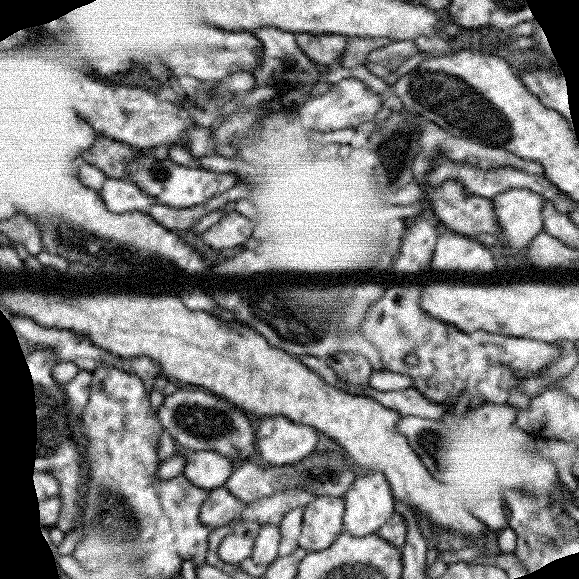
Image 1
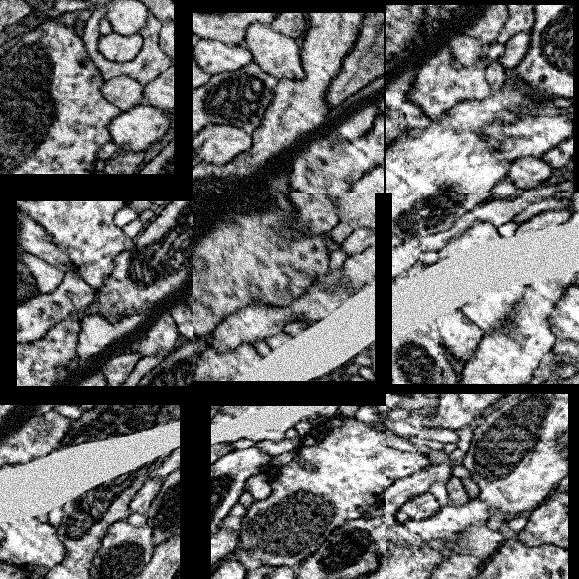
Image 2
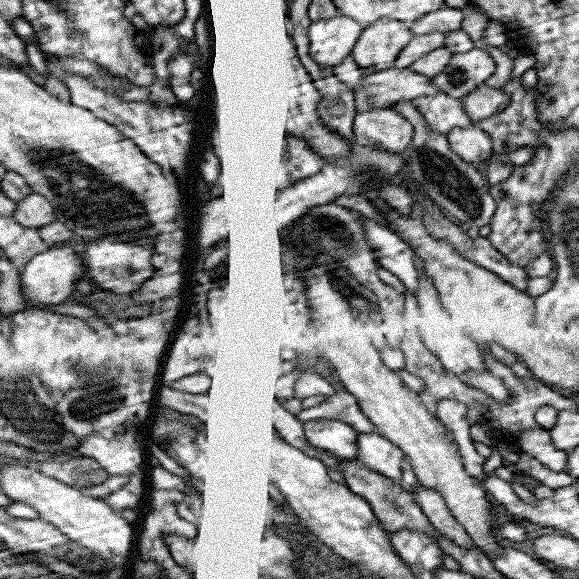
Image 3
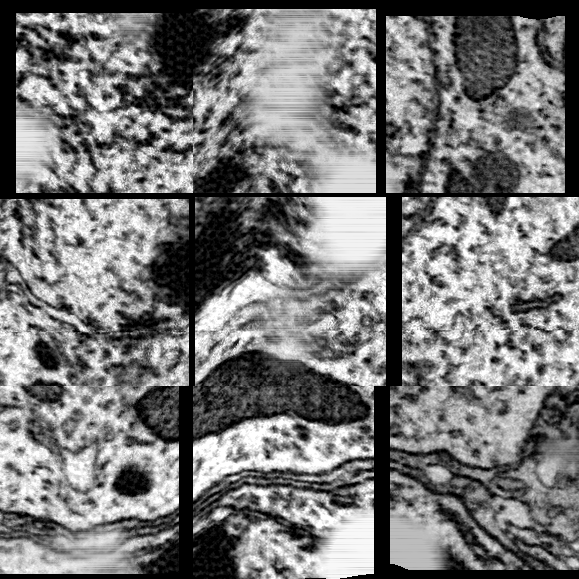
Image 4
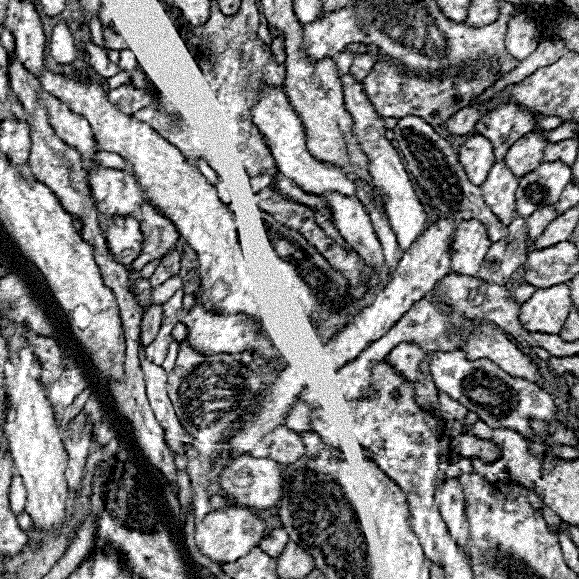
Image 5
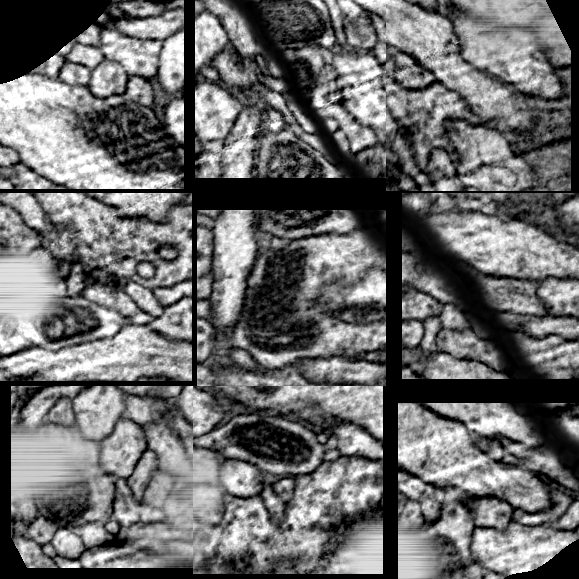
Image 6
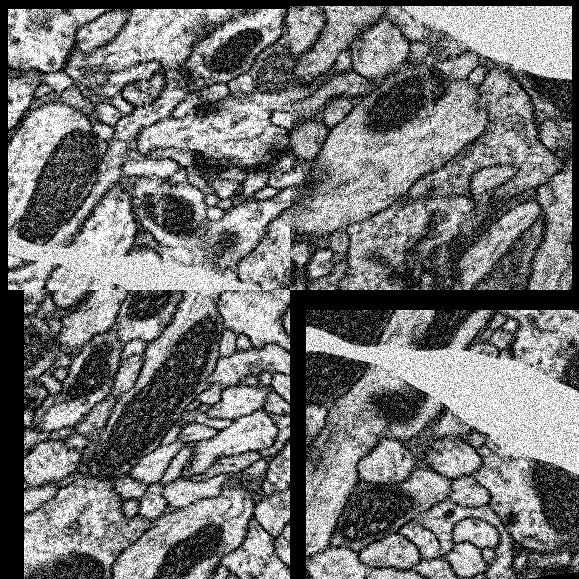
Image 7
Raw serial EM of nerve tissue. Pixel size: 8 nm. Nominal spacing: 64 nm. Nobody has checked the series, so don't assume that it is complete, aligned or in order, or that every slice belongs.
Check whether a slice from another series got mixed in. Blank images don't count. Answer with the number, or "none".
4

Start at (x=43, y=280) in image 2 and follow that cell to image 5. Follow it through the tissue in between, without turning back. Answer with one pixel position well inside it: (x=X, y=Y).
(x=344, y=59)

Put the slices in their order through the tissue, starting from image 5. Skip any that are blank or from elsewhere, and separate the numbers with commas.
5, 3, 6, 1, 7, 2

